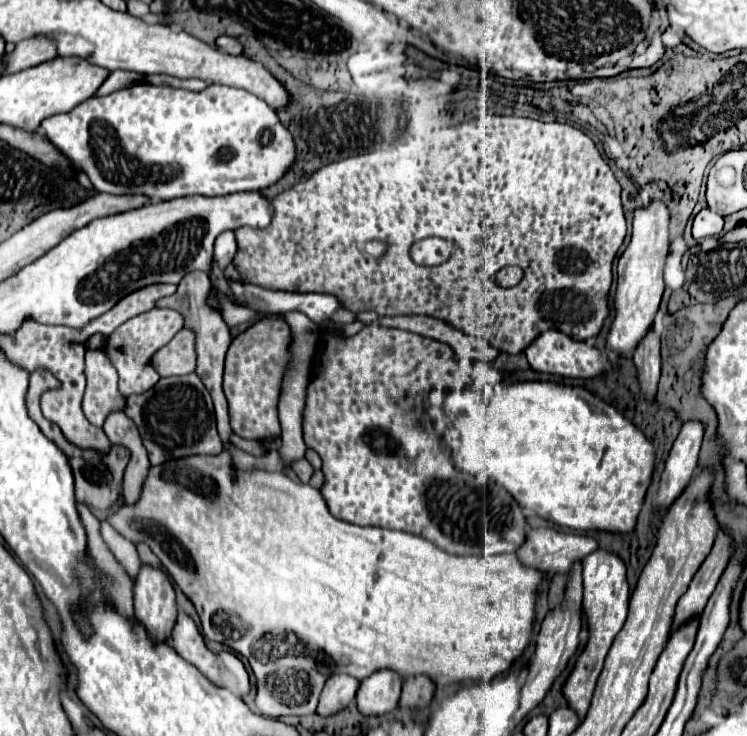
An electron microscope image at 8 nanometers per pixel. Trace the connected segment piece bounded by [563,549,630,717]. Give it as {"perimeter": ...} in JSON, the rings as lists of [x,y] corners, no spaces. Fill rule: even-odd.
{"perimeter":[[[597,549],[595,553],[583,558],[583,587],[585,587],[583,609],[589,617],[589,643],[587,643],[585,651],[579,655],[577,665],[563,687],[569,707],[575,709],[579,713],[579,717],[585,717],[585,713],[591,705],[591,695],[597,685],[597,673],[601,673],[605,655],[607,655],[615,635],[621,631],[621,627],[627,619],[630,588],[628,587],[625,563],[617,555]],[[595,573],[599,573],[599,581],[593,581]]]}

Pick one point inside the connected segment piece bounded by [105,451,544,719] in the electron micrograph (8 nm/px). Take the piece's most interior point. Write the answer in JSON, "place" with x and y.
{"place":[305,595]}

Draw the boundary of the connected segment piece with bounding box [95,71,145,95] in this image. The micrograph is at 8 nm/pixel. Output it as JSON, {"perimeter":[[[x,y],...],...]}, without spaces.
{"perimeter":[[[113,71],[113,73],[105,79],[105,83],[97,89],[95,95],[109,95],[109,93],[113,93],[113,91],[117,91],[117,89],[131,87],[131,85],[135,85],[135,83],[141,83],[143,79],[145,79],[143,75],[133,73],[133,71]]]}

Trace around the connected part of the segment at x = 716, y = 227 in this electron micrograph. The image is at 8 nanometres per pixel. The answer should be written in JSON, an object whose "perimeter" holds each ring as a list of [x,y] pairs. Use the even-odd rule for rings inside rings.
{"perimeter":[[[701,209],[695,215],[693,221],[693,237],[695,239],[703,239],[703,237],[715,237],[723,231],[723,217],[713,213],[711,209]]]}

